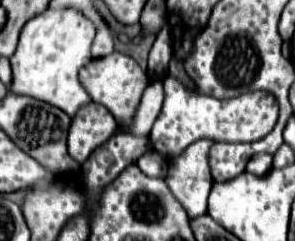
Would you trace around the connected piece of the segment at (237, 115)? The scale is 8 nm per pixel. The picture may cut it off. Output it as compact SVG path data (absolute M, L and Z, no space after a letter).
M165 77L165 101L163 109L149 133L153 149L159 151L165 159L179 155L187 145L205 135L213 135L213 139L221 139L223 143L253 143L265 137L279 117L279 105L273 93L257 91L257 93L243 93L241 97L233 99L213 99L207 95L197 95L195 91L185 89L177 79Z

